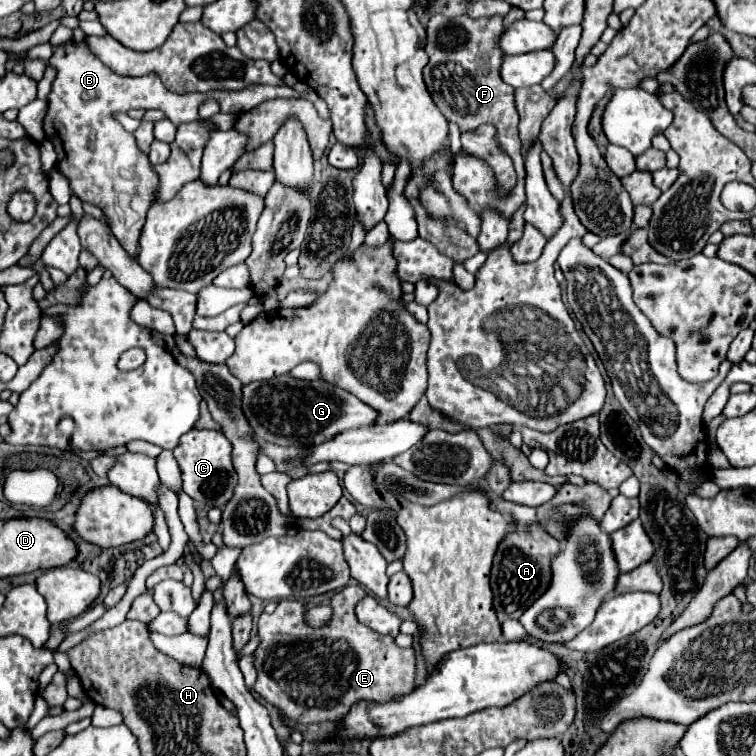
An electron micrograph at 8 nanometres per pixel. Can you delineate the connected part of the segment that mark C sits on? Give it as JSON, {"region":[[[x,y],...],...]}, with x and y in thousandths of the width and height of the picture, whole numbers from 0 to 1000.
{"region":[[[254,567],[246,575],[241,575],[235,591],[230,594],[230,604],[235,607],[235,615],[241,620],[243,652],[249,652],[265,668],[294,673],[299,668],[299,663],[307,657],[310,642],[315,636],[312,623],[307,618],[304,599],[307,599],[307,589],[296,578],[294,570]]]}

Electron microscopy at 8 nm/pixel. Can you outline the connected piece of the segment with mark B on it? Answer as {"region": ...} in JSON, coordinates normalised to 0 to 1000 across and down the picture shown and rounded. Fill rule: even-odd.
{"region":[[[90,54],[79,62],[71,62],[63,86],[74,91],[74,104],[63,123],[63,147],[58,155],[58,179],[69,187],[77,202],[74,224],[93,239],[93,250],[114,269],[130,271],[140,292],[153,311],[164,332],[175,343],[183,339],[184,316],[193,292],[196,274],[206,266],[209,234],[201,226],[196,205],[188,202],[177,187],[177,179],[169,176],[151,155],[156,149],[169,149],[175,144],[213,144],[231,167],[251,160],[265,160],[262,142],[270,131],[288,131],[294,149],[317,152],[333,142],[365,131],[365,128],[402,128],[413,134],[421,149],[437,160],[437,147],[415,120],[407,126],[389,120],[386,115],[360,115],[360,112],[333,112],[320,120],[286,120],[286,123],[251,123],[233,126],[225,123],[209,99],[188,102],[164,102],[153,99],[140,89],[114,60],[114,54],[98,57]]]}

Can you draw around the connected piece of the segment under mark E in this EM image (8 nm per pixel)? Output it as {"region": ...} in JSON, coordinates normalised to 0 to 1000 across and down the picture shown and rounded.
{"region":[[[460,774],[439,790],[442,816],[434,829],[410,832],[402,824],[402,798],[378,792],[370,795],[362,811],[347,811],[341,819],[341,840],[347,851],[339,858],[339,885],[341,896],[333,906],[333,914],[347,922],[352,930],[368,938],[373,946],[373,956],[397,956],[397,959],[415,959],[415,956],[450,956],[455,946],[463,940],[466,933],[474,927],[487,930],[513,930],[537,919],[548,906],[548,858],[532,858],[521,851],[521,843],[503,840],[489,829],[481,829],[468,811],[471,798],[481,790],[481,779],[471,774]]]}

